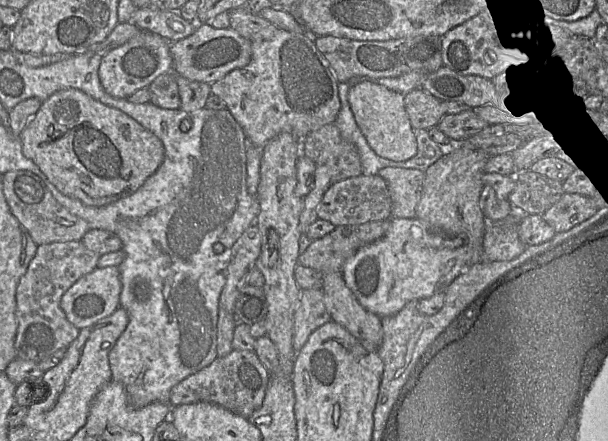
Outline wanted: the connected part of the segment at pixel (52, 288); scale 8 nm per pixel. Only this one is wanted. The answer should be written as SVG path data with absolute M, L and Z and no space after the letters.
M79 241L51 242L38 245L36 255L16 288L17 358L40 362L53 352L67 348L80 333L71 324L60 302L64 293L82 276L97 268L99 255Z

